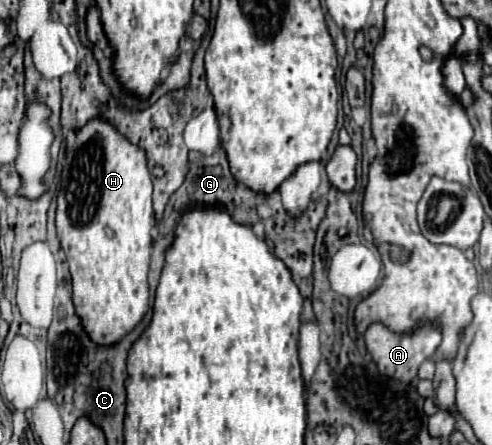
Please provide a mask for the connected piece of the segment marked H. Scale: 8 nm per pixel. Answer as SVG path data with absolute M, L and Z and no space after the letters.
M101 117L91 119L83 129L77 131L73 147L69 149L67 157L65 157L65 171L61 175L61 191L57 197L57 239L61 243L61 249L65 251L67 263L69 263L69 271L71 271L71 279L73 279L73 305L75 305L75 313L81 319L81 325L85 329L85 333L91 337L93 343L105 347L105 345L115 345L117 341L121 341L127 333L131 333L141 319L145 317L147 309L149 309L149 285L147 285L147 271L149 271L149 259L151 259L151 227L153 227L153 203L151 203L151 193L153 193L153 183L151 183L151 175L147 169L147 157L145 153L131 145L121 133L117 133L115 127L111 127L109 123L105 123Z

